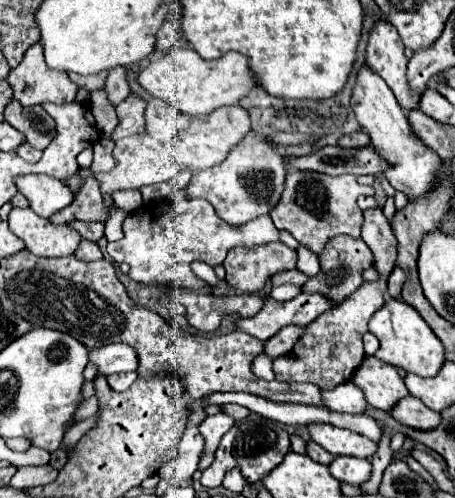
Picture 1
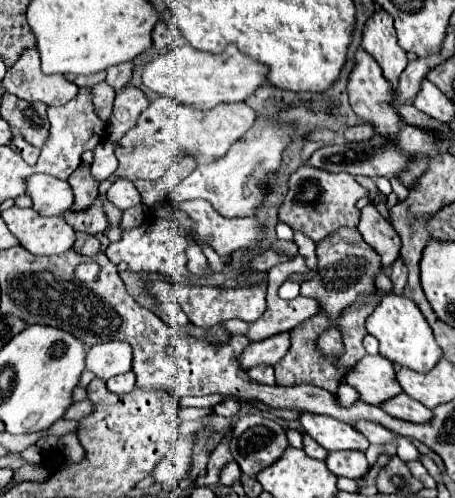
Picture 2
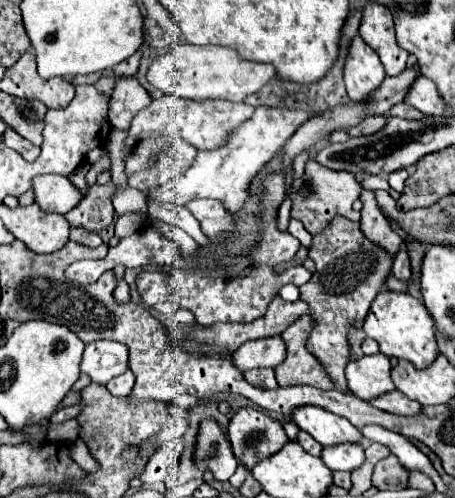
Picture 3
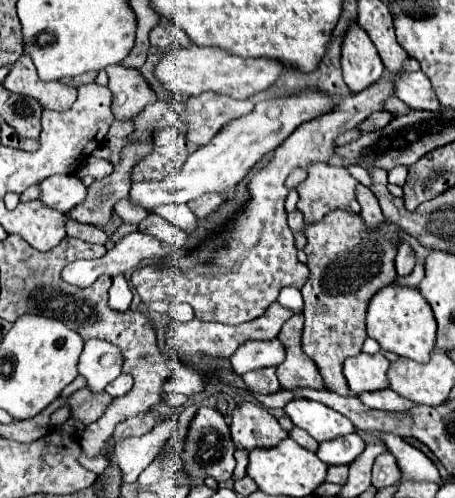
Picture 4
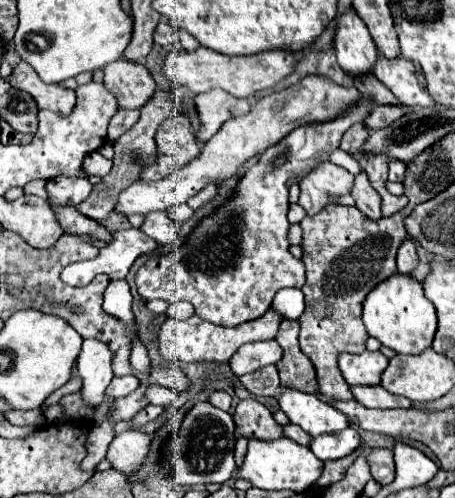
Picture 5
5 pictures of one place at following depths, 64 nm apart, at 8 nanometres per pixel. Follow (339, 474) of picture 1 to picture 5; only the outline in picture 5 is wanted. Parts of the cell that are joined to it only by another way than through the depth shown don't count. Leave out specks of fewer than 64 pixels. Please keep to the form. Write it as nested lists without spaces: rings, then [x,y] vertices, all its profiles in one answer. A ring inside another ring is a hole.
[[[350,426],[344,432],[336,432],[332,436],[318,436],[312,438],[310,450],[320,458],[320,460],[340,460],[344,456],[350,456],[356,448],[362,446],[362,440],[358,432]]]

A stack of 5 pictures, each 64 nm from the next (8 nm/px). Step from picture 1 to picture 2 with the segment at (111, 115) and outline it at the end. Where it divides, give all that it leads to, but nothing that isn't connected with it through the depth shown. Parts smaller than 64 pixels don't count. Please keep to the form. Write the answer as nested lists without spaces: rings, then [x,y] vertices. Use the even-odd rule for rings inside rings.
[[[100,82],[92,88],[92,96],[94,96],[94,108],[97,115],[109,126],[116,94],[112,92],[112,88],[108,88],[106,82]]]

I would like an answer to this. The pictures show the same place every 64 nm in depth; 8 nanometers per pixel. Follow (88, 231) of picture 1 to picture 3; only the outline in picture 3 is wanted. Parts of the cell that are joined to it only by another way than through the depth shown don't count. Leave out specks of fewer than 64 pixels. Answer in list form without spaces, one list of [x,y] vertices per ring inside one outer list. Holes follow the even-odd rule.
[[[94,184],[88,196],[68,214],[64,214],[64,218],[70,222],[70,226],[86,228],[90,232],[100,232],[102,228],[110,226],[114,220],[112,194],[114,194],[114,184],[106,184],[106,186]]]

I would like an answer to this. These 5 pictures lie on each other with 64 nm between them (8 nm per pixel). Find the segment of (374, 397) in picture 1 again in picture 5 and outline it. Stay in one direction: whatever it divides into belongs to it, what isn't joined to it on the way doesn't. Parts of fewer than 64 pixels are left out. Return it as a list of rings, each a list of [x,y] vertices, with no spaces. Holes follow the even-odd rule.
[[[382,352],[344,354],[338,360],[340,372],[350,386],[378,386],[380,376],[388,366],[388,358]]]

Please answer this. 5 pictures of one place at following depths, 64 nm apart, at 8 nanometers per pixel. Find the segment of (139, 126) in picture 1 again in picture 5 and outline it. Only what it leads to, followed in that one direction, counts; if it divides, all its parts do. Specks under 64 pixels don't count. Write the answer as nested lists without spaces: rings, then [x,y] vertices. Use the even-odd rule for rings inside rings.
[[[126,58],[104,68],[104,86],[116,96],[118,108],[140,110],[156,90],[150,72],[142,64],[132,64]]]

